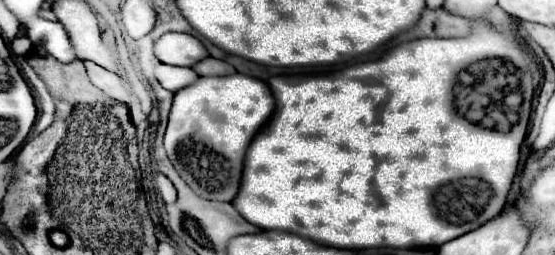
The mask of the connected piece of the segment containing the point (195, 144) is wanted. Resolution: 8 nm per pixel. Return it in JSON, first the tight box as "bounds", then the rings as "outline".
{"bounds":[165,74,275,202],"outline":[[[245,74],[199,78],[173,98],[165,132],[167,156],[195,194],[207,200],[231,202],[239,190],[245,150],[273,114],[273,108],[275,100],[269,86],[257,78]]]}

